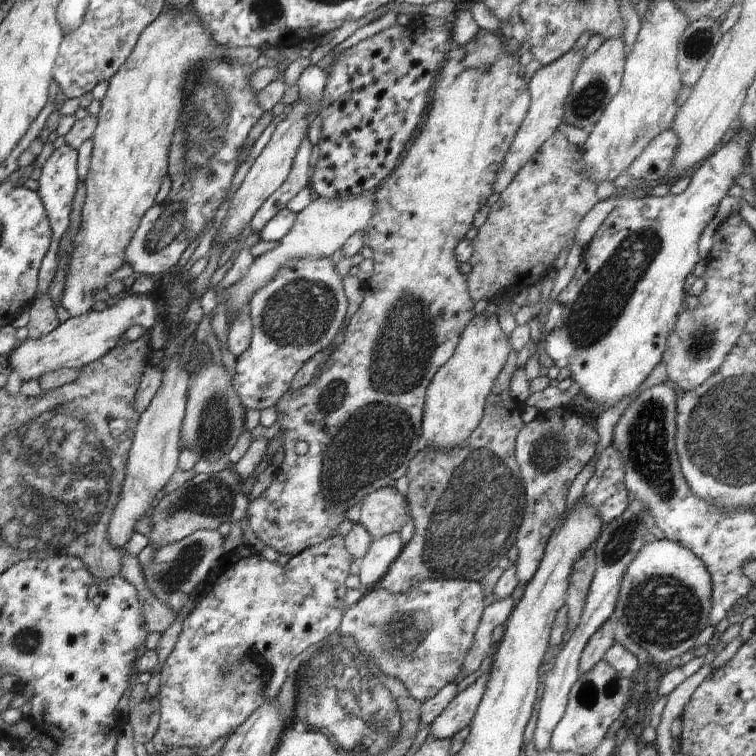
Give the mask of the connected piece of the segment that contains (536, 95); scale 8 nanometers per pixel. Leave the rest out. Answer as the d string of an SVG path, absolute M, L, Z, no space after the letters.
M572 47L560 58L547 65L542 65L536 71L529 82L529 93L531 101L526 118L518 129L508 152L506 153L502 168L497 172L496 180L493 182L493 190L500 194L512 182L515 174L528 162L535 152L557 131L564 122L564 103L568 98L573 85L574 77L580 68L584 56L584 48Z

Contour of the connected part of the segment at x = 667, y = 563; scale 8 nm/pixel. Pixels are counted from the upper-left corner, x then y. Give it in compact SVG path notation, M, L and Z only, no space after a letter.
M666 538L657 539L644 543L635 559L627 566L612 617L619 626L619 632L642 646L648 652L651 662L657 665L675 656L681 657L694 647L698 634L709 625L712 595L712 579L704 563L681 544Z

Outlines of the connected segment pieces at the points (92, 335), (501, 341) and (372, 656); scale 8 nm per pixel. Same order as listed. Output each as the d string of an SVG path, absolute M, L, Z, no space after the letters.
M126 292L118 298L118 302L112 307L102 311L90 310L86 314L66 320L47 335L37 339L27 338L17 344L17 347L2 360L7 373L14 370L20 376L21 382L38 380L42 375L58 370L58 368L78 369L102 358L110 352L121 336L134 325L143 326L151 330L152 325L158 319L156 304L152 298Z
M482 311L470 320L450 360L441 366L426 391L423 410L422 443L430 449L445 451L466 440L482 420L485 400L502 372L511 348L509 338L500 329L497 315Z
M442 577L424 579L414 583L406 592L398 594L392 594L384 587L378 585L368 590L356 604L346 607L343 612L340 626L337 628L337 633L342 636L342 640L344 639L354 642L354 644L361 650L362 654L366 656L369 665L370 663L375 662L375 666L381 673L399 680L408 689L408 692L412 697L423 703L426 702L426 700L430 700L430 698L434 698L434 695L441 688L444 688L447 684L452 683L454 678L458 676L458 673L463 670L463 662L465 661L466 655L472 646L473 636L475 635L476 629L480 624L483 610L485 609L484 597L484 591L482 591L480 583L478 581L469 581L466 579L443 579Z

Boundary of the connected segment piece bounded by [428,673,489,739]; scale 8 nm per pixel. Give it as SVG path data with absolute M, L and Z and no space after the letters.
M489 673L483 674L447 705L431 722L430 733L435 739L452 739L456 733L471 725L471 720L485 691Z

